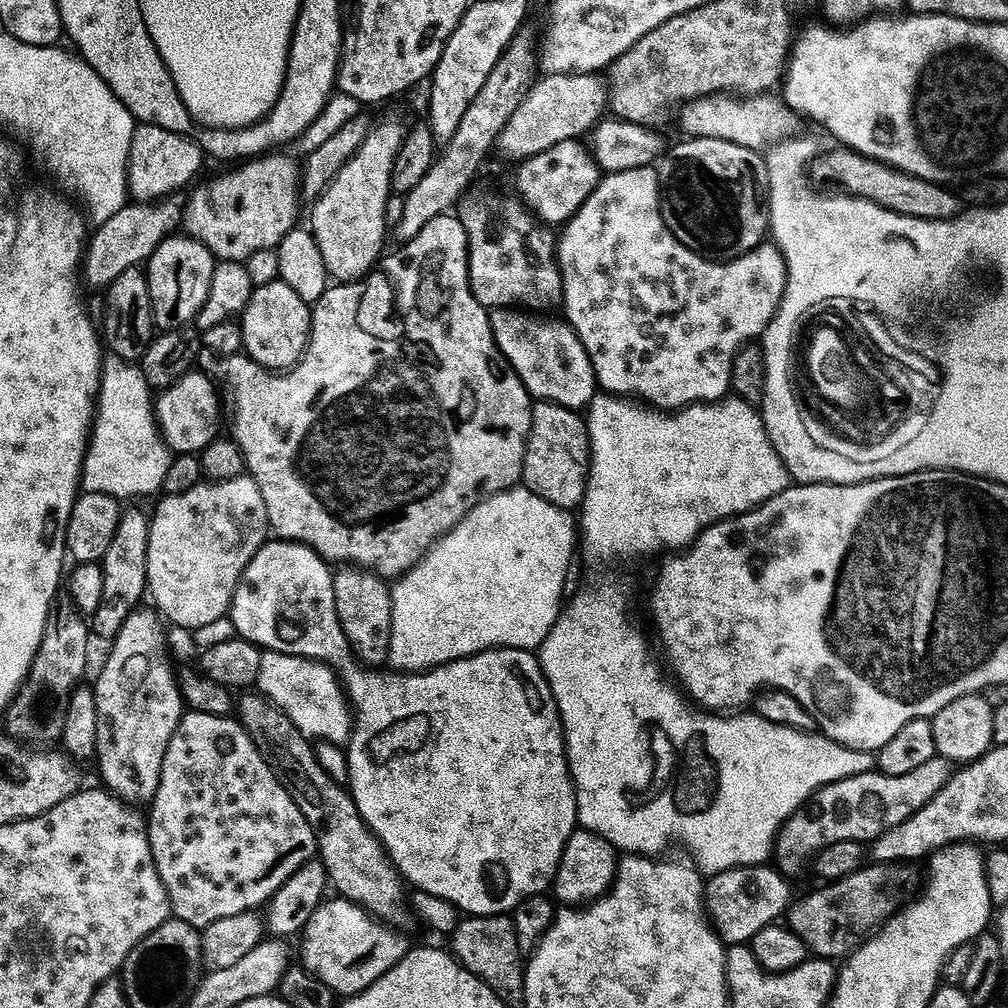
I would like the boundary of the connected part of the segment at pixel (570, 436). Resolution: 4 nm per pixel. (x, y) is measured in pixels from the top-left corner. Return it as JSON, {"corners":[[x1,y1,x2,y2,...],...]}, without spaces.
{"corners":[[537,403,532,409,532,433,524,459,523,487,554,506,576,510,584,503,591,468,592,443,585,417,579,411,556,403]]}

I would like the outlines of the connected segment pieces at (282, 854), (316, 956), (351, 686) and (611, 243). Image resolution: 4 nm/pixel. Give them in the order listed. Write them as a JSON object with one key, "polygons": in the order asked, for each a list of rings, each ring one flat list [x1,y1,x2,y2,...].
{"polygons":[[[193,710,185,711,174,738,170,738,170,742,166,746,156,797,152,799,148,809,150,809,148,820,146,816,148,845,152,851,152,860,156,863,158,874,166,886,166,894,172,903,172,916,190,926,194,926,197,930,203,930,206,926,222,918,234,918,243,912,263,909,271,901,272,895,302,865,308,863,317,855,316,835,310,826,310,822,306,822,302,810,298,810,294,798,290,798,290,794,284,789,284,783,276,777,275,770,264,761,264,755,257,750,252,737,248,735,243,724,236,718,215,716,214,714,200,713]],[[343,898,325,899,320,905,320,909,310,918,310,922,305,926,300,944,300,956,302,967,311,976,316,976,330,990,336,993,337,997,347,998,357,996,359,992,364,992,371,984,376,984,378,978,382,977,393,968,402,957,410,951,410,943,403,935,403,931,397,930,379,920,374,916,369,916,363,908,350,903]],[[279,538,265,542,244,572,232,599,230,617,239,639,248,640,261,650,278,652,282,656,317,661,332,669,343,691,348,691,353,704,351,707,354,709,352,734,346,745,347,783,350,785,352,799,356,801,362,818,396,865,396,871,413,889,434,894,468,916,502,916,511,913,526,898,547,893,553,887,556,871,566,850,566,842,578,828,576,788,572,785,572,772,568,769,568,749,564,747,564,727,560,721,560,711,554,702,548,679,540,668,540,661,531,651,523,648,497,648,490,652,479,652,476,656,467,656,465,660,455,660,440,668,411,674,395,670,380,672,384,670,362,666,340,625,334,602,334,572,329,561,320,559,319,554,305,544,294,544,291,540]],[[651,166,605,175,596,187,594,195,581,206,568,222,566,229,561,231,557,241,557,260,560,264,560,272,563,274,564,303,562,308,563,311,566,310,564,318,583,340,585,352,592,362,599,387,609,395,617,395,621,398,638,397,658,410,679,410,694,404,719,402,732,392,732,367,736,361,736,354,749,342,759,341,776,316,788,285,788,263,784,261,780,249,772,242,765,242,750,254,740,256,731,262,706,260,696,252,691,252,686,245,678,242,678,238,664,220,662,176,660,180,655,170,656,168]]]}

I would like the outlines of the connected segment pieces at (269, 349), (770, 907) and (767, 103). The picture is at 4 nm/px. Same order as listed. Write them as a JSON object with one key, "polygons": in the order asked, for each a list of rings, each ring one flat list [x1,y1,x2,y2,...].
{"polygons":[[[278,279,270,286,262,286,255,289,250,298,250,306,246,306,242,317,244,329,244,352,251,356,255,364,260,364,270,372,283,373,291,370,299,364,304,351,308,349,308,340,312,336,312,308,290,286,286,286,283,280]],[[772,866,731,868,715,873,706,884,706,912,725,945,748,944,769,924,779,921,794,903,788,884,789,877]],[[732,94,705,96,703,100,691,101,684,110,680,116,680,124,688,131,689,137,725,139,726,142,734,142,738,146,755,150,768,150,785,143,798,126,797,113,793,112,781,97,779,100,776,94,747,98,737,98]]]}

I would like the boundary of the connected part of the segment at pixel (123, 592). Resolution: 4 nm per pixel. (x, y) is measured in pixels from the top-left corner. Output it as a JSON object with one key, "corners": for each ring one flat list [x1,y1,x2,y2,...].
{"corners":[[132,508,123,513,120,517,120,525,118,526,118,534,114,534,114,542,110,542,110,550,106,550,102,567,104,570,104,589,102,590,102,602,98,606,98,610,94,613,96,620,96,628,94,624,94,632,100,636,108,636,114,638,120,633,122,622,126,622,126,618,141,605,145,599,146,589,148,587,148,529,150,527,150,516,146,511,139,512,138,509]]}

